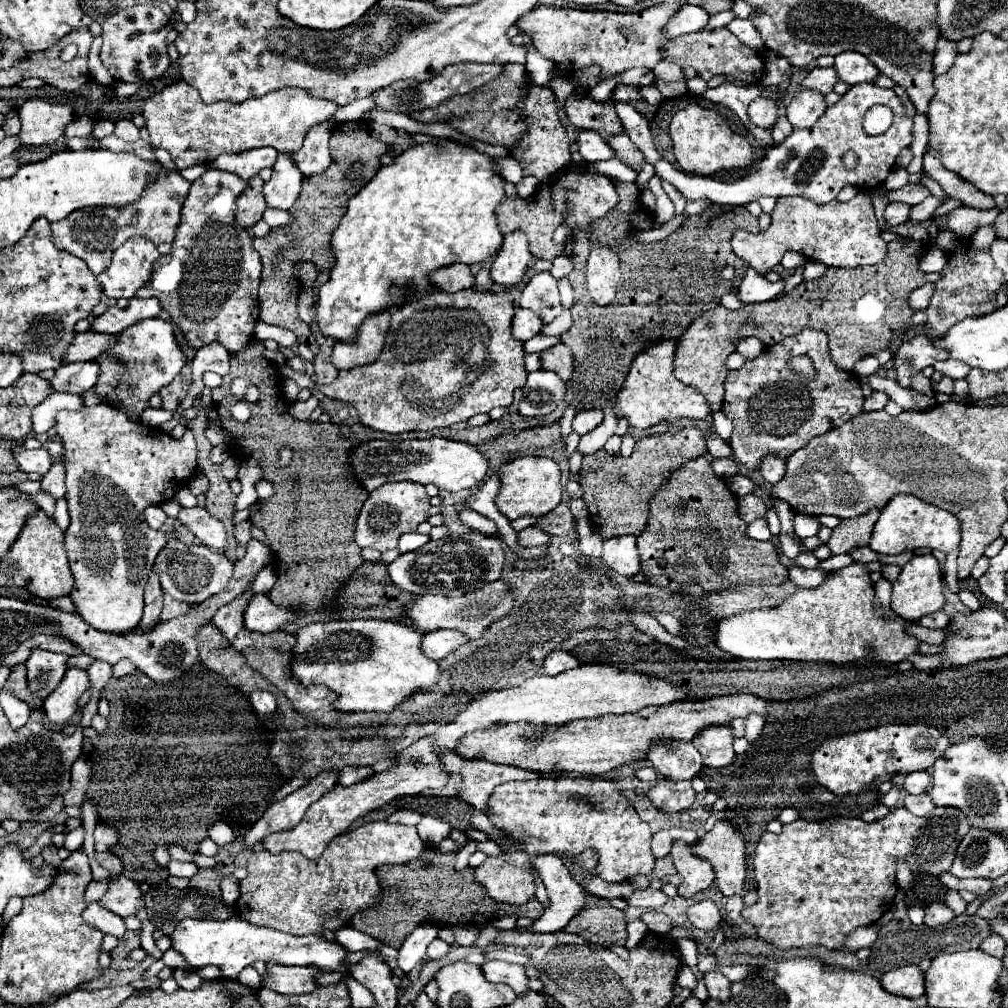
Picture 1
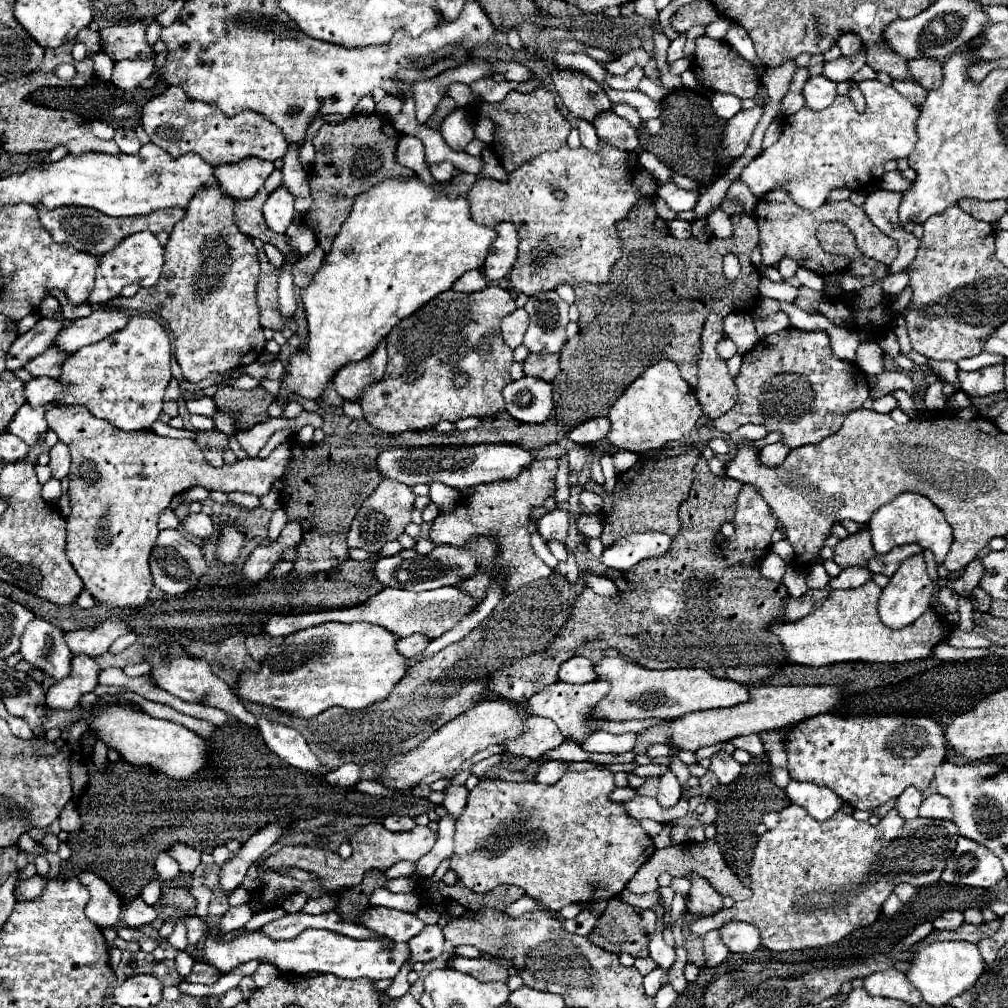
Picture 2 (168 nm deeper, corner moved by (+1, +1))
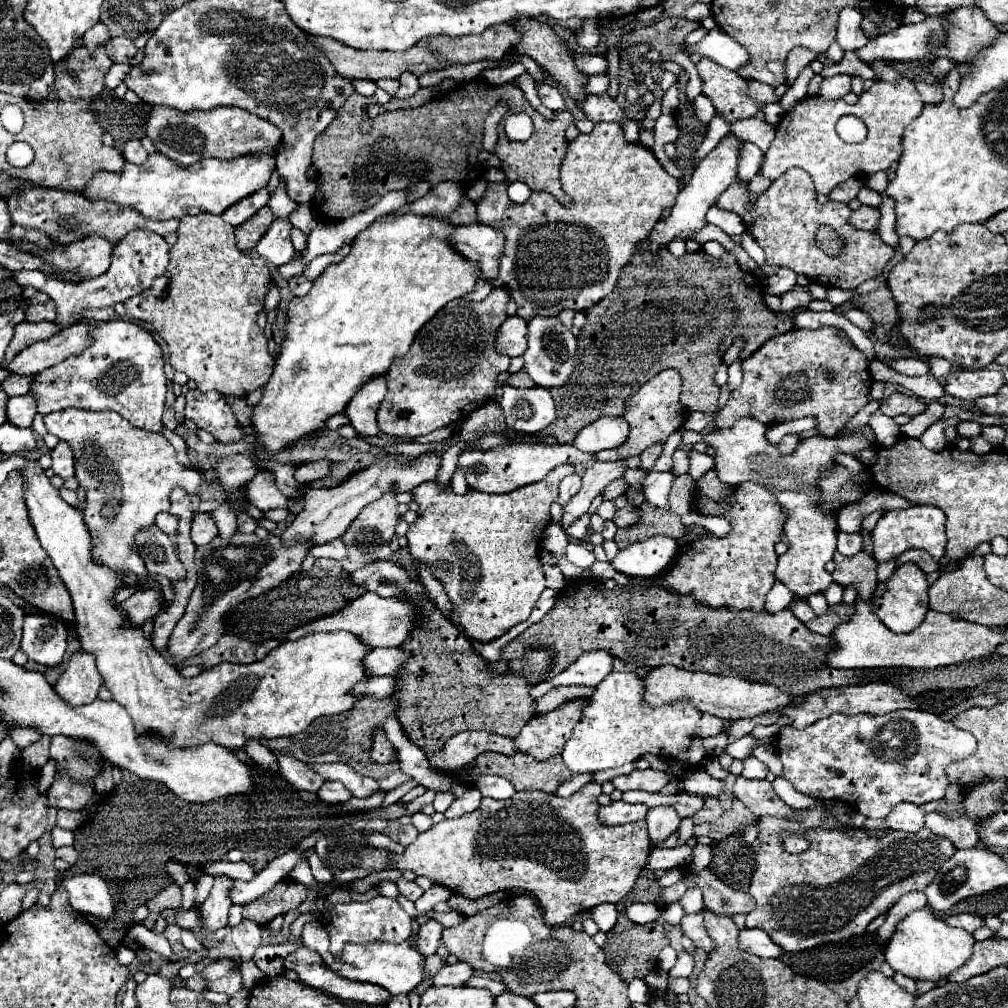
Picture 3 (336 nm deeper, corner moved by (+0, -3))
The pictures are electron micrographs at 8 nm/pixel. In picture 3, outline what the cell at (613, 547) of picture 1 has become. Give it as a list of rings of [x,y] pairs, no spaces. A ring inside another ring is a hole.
[[[653,536],[619,550],[611,560],[611,566],[627,576],[657,576],[661,574],[677,554],[677,540],[667,536]]]

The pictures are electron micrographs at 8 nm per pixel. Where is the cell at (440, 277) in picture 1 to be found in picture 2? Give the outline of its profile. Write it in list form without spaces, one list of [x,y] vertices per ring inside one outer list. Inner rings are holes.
[[[470,270],[470,272],[464,274],[464,278],[460,278],[460,280],[452,286],[452,290],[454,290],[454,292],[466,292],[466,294],[470,294],[470,292],[484,290],[486,286],[488,286],[488,282],[486,282],[484,274],[482,274],[480,270]]]

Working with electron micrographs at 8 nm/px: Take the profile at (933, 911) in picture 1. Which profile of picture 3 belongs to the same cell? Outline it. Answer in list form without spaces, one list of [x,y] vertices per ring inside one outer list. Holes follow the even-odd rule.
[[[957,914],[957,916],[949,916],[945,920],[949,926],[957,926],[957,928],[965,928],[967,932],[973,932],[977,930],[979,926],[983,926],[983,918],[979,916],[973,916],[973,914]]]

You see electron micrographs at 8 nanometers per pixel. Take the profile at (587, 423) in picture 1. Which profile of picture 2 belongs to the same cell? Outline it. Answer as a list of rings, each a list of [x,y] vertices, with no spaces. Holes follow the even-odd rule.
[[[592,418],[592,420],[582,422],[580,426],[576,426],[568,434],[568,438],[574,444],[580,444],[580,446],[594,446],[594,444],[600,444],[606,438],[608,430],[610,430],[608,418]]]

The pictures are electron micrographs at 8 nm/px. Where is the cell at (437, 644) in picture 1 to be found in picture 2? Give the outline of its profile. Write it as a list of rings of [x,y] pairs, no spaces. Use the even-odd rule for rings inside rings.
[[[412,634],[412,636],[396,642],[396,650],[400,650],[400,654],[404,654],[404,658],[412,658],[412,656],[418,656],[428,646],[428,642],[430,640],[420,634]]]

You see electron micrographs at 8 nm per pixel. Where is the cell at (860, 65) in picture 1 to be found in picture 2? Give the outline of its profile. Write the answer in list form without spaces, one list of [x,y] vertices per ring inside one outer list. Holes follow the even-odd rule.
[[[846,32],[846,34],[842,34],[840,40],[838,40],[836,44],[840,46],[840,50],[842,50],[844,56],[852,56],[852,54],[856,54],[856,52],[862,48],[860,36],[854,34],[854,32]]]

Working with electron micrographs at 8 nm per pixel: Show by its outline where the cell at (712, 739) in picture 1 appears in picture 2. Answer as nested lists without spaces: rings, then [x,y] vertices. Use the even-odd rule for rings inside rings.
[[[724,750],[714,754],[710,760],[712,760],[710,770],[718,776],[718,780],[722,784],[732,784],[742,774],[742,766],[730,754],[726,754]]]

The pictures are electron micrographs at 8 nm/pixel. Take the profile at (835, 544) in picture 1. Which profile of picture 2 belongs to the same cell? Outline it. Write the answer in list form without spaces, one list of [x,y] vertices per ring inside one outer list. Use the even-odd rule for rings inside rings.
[[[868,528],[858,532],[858,534],[850,534],[848,538],[844,538],[834,548],[834,562],[840,568],[848,568],[848,566],[862,566],[862,568],[866,568],[868,562],[874,556],[876,556],[876,552],[872,548]]]

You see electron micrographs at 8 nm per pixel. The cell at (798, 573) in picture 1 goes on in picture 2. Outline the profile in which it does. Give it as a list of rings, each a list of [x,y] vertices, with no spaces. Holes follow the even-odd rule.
[[[852,566],[852,568],[846,568],[840,572],[838,578],[830,580],[830,588],[856,588],[856,586],[862,586],[868,578],[872,576],[872,572],[864,570],[864,568],[858,568],[858,566]]]

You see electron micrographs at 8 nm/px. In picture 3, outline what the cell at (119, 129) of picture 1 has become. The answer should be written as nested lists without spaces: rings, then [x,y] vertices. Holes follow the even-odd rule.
[[[129,140],[129,142],[125,142],[123,156],[125,156],[127,162],[133,162],[133,164],[143,164],[143,162],[147,160],[147,152],[145,152],[145,148],[141,146],[139,140]]]

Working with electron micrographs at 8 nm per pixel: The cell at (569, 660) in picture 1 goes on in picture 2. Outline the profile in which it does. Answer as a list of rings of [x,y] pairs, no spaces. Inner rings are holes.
[[[572,656],[568,662],[560,666],[558,678],[568,684],[588,684],[596,680],[594,662],[584,656]]]

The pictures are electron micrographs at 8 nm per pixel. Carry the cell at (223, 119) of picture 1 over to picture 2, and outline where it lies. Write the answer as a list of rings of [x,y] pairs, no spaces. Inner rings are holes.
[[[170,86],[164,94],[146,102],[142,128],[146,130],[150,140],[156,146],[164,148],[172,158],[196,152],[212,166],[236,164],[250,156],[274,162],[288,150],[288,142],[284,134],[278,134],[278,126],[270,124],[270,120],[260,116],[258,112],[242,110],[236,116],[224,116],[224,112],[212,104],[188,100],[178,86]]]

